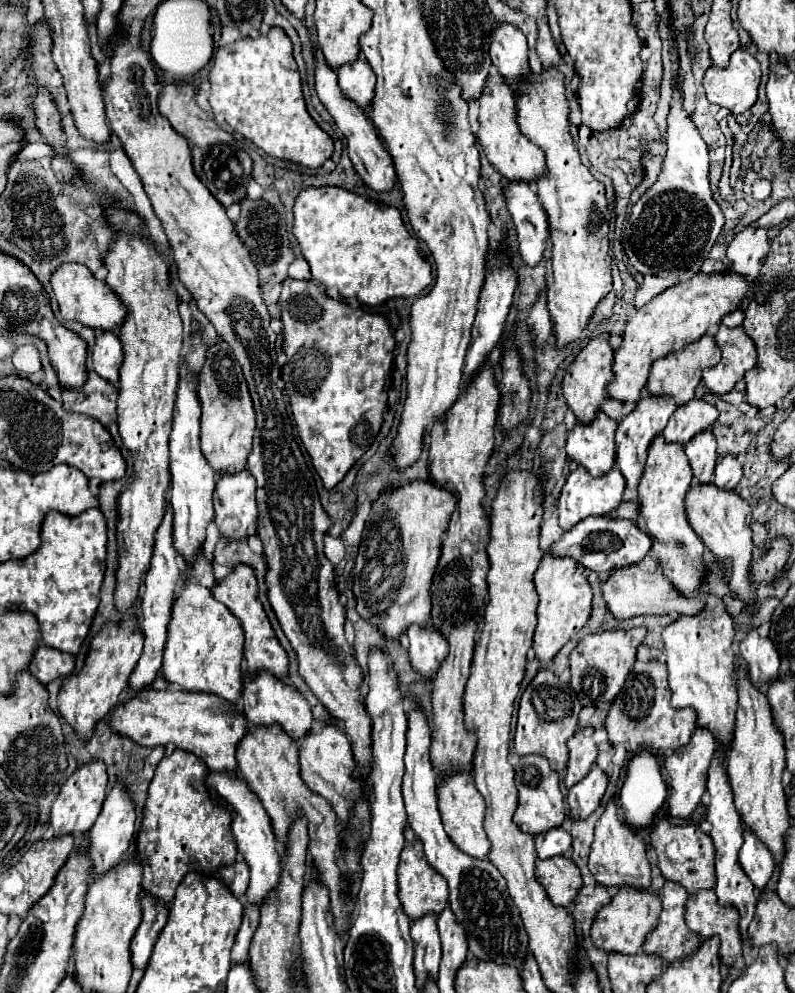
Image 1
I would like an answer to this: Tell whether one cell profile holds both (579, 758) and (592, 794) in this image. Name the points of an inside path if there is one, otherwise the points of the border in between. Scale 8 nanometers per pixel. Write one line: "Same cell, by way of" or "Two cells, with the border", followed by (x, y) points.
Two cells, with the border (569, 789), (574, 784), (580, 782), (590, 772), (591, 767), (595, 765)

